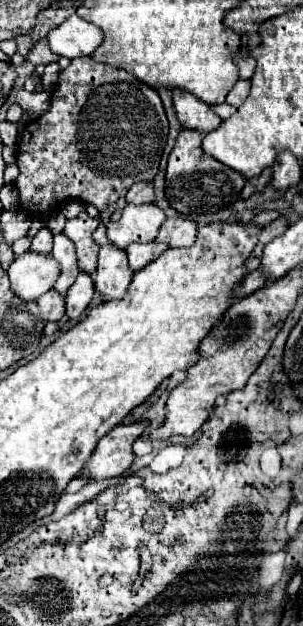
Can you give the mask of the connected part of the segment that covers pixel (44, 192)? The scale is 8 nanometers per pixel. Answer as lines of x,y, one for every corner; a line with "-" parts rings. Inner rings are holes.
80,57
60,71
56,89
50,97
50,109
36,121
26,123
18,141
16,163
20,167
20,177
16,189
24,209
32,215
44,215
64,199
80,199
102,211
124,197
134,183
154,179
168,137
168,119
156,89
146,87
128,71
96,63
92,57

